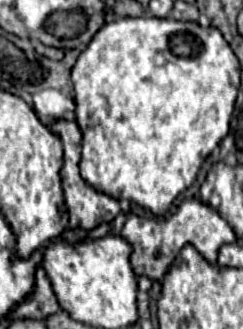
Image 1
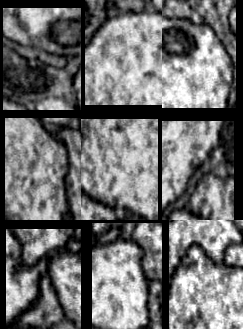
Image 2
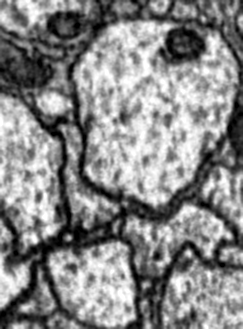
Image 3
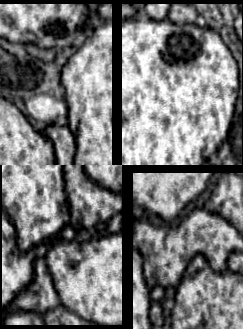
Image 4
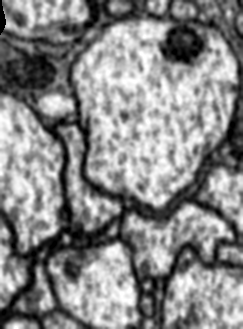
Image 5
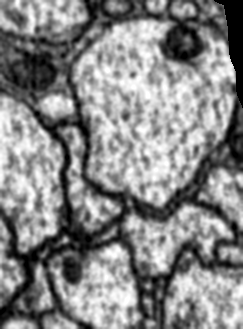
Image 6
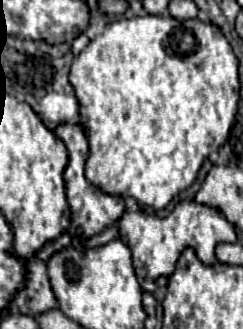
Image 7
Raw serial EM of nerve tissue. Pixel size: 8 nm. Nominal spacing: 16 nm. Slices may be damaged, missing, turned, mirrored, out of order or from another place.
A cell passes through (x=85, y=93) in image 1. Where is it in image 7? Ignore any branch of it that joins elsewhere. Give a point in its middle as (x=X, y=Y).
(x=158, y=94)

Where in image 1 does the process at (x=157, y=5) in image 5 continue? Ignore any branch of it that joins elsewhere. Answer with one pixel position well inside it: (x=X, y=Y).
(x=161, y=6)

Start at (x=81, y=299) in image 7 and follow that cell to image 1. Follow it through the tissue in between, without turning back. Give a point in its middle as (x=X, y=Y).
(x=94, y=280)

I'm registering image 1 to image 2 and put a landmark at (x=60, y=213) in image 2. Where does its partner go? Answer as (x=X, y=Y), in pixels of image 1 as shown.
(x=56, y=205)

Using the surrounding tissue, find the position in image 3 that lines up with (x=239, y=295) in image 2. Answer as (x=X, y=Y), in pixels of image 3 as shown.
(x=232, y=295)

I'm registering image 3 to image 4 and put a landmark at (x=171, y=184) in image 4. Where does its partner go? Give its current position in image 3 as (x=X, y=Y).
(x=160, y=176)

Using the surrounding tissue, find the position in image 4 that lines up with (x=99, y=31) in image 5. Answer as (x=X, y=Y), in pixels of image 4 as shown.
(x=89, y=34)

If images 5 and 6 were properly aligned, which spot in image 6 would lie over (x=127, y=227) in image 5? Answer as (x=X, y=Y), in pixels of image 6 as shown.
(x=127, y=227)

